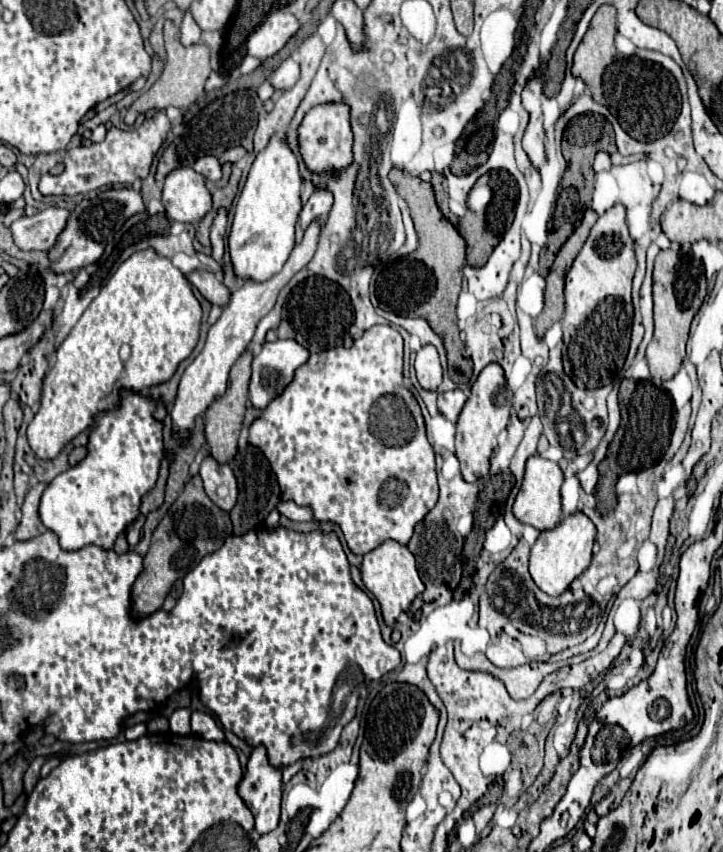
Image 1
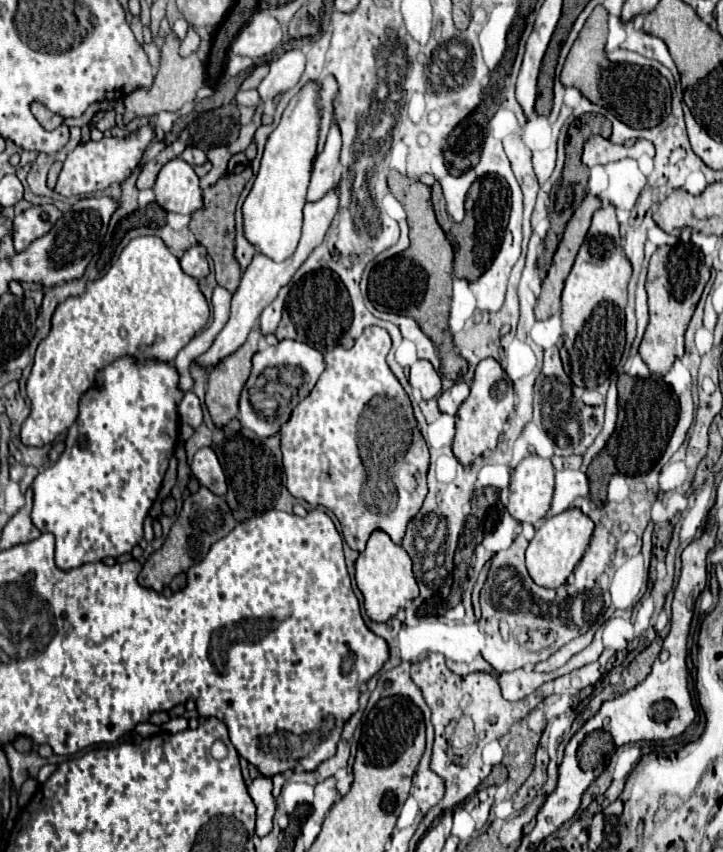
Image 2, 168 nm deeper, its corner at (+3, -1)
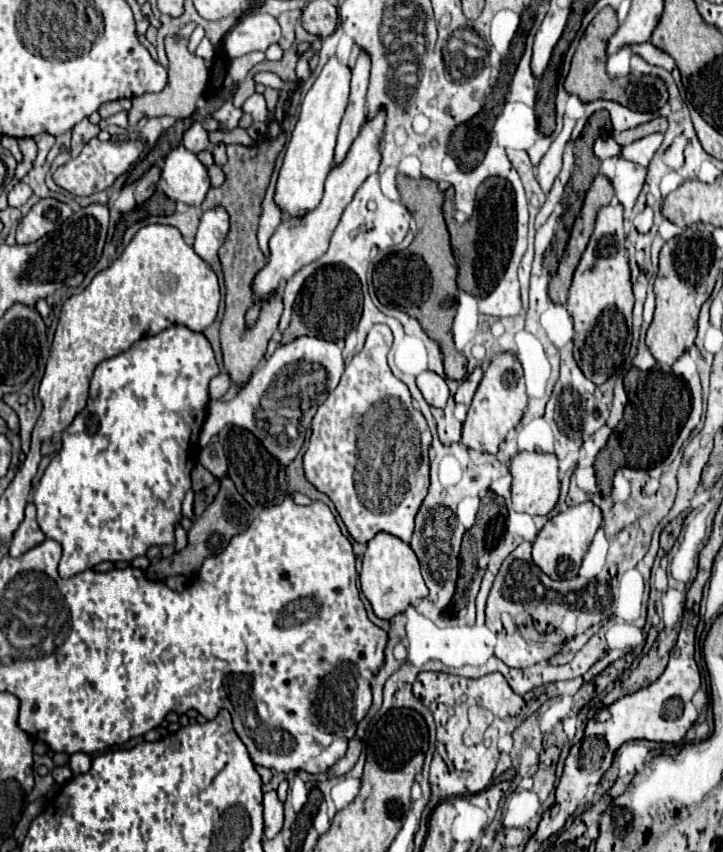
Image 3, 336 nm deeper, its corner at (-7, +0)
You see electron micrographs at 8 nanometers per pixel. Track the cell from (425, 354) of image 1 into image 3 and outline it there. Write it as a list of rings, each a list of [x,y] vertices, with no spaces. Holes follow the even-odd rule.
[[[425,371],[417,377],[417,387],[431,407],[445,407],[449,399],[449,387],[443,377],[433,371]]]

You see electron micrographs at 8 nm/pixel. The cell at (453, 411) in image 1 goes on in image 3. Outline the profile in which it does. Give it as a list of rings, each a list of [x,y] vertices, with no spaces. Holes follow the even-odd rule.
[[[475,367],[475,369],[473,369],[473,373],[471,373],[467,379],[463,379],[463,381],[461,381],[461,385],[459,385],[457,393],[455,393],[455,401],[457,401],[457,403],[471,405],[471,399],[473,399],[473,395],[475,395],[477,387],[479,387],[481,375],[483,375],[481,367]]]

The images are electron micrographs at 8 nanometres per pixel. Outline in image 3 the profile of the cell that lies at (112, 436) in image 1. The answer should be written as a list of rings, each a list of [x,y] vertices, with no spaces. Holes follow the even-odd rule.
[[[179,323],[157,335],[145,335],[127,351],[97,365],[85,409],[63,431],[63,445],[33,491],[41,531],[63,547],[59,563],[63,579],[103,561],[129,563],[145,555],[149,547],[175,541],[175,527],[183,517],[181,503],[191,489],[191,471],[197,465],[199,433],[209,407],[209,381],[219,373],[209,339]]]

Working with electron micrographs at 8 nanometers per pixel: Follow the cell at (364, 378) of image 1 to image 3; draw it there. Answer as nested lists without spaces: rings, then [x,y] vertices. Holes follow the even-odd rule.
[[[375,325],[369,331],[363,351],[345,365],[337,389],[319,405],[311,421],[313,433],[309,449],[303,457],[309,483],[333,501],[349,535],[359,543],[367,543],[379,531],[409,543],[415,513],[429,489],[427,453],[431,433],[425,417],[413,409],[407,385],[401,383],[387,365],[391,343],[393,335],[387,325]],[[355,467],[357,473],[367,473],[367,479],[373,479],[367,481],[367,503],[363,503],[355,491]],[[403,475],[407,475],[407,479]],[[407,483],[411,483],[411,487]],[[377,509],[385,511],[375,513]]]

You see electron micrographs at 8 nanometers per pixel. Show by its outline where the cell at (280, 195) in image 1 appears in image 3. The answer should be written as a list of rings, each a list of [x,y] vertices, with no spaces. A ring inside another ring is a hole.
[[[331,57],[321,69],[313,87],[303,97],[299,121],[293,129],[291,141],[287,143],[287,153],[275,189],[275,203],[281,207],[285,215],[305,215],[307,211],[315,209],[321,201],[325,177],[333,167],[337,129],[347,109],[349,81],[351,81],[351,69],[339,63],[337,57]]]

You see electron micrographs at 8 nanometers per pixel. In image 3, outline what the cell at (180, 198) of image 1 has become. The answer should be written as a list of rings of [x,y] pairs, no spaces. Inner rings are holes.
[[[179,145],[167,153],[157,187],[173,201],[201,205],[211,185],[205,165],[195,153]]]

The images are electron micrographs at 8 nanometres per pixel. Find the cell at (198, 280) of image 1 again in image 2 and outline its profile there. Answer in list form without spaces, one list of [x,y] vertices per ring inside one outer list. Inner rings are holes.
[[[191,246],[185,256],[181,258],[181,268],[185,274],[201,280],[209,274],[209,264],[207,264],[207,252],[203,246]]]

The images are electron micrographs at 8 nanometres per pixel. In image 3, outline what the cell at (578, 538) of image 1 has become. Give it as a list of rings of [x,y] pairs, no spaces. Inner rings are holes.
[[[585,501],[569,507],[567,511],[551,517],[545,527],[537,533],[533,543],[533,561],[535,565],[549,575],[551,579],[573,579],[579,573],[581,561],[593,541],[593,535],[601,527],[601,509],[593,501]]]

